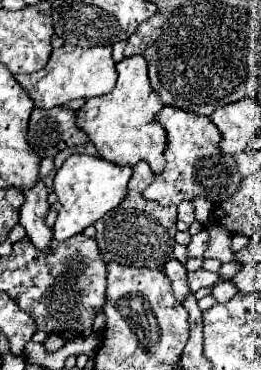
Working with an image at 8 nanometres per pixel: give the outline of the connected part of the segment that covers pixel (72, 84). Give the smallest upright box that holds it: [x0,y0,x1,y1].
[17,44,117,108]

